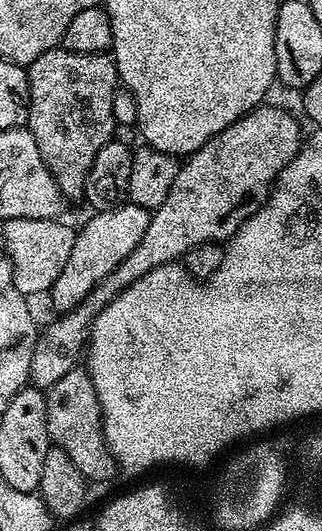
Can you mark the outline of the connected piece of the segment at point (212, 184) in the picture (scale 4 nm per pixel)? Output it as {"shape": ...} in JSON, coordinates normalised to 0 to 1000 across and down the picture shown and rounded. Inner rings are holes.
{"shape":[[[811,194],[795,203],[780,205],[764,217],[752,217],[727,232],[714,232],[714,239],[702,239],[677,254],[665,254],[646,264],[627,279],[602,290],[593,290],[550,316],[540,330],[540,352],[528,352],[528,367],[516,367],[516,382],[503,382],[503,390],[491,390],[472,401],[466,412],[466,427],[453,427],[453,443],[441,443],[441,458],[429,458],[429,465],[416,465],[416,473],[404,473],[404,480],[391,480],[391,488],[379,488],[379,495],[366,495],[366,503],[354,503],[354,510],[342,510],[342,518],[329,518],[329,525],[317,525],[317,533],[304,540],[292,540],[292,548],[280,548],[280,556],[267,556],[267,563],[255,563],[255,571],[242,571],[211,589],[165,595],[165,605],[149,614],[121,621],[112,644],[106,646],[106,669],[93,669],[93,706],[87,708],[90,719],[115,733],[149,734],[168,729],[168,721],[180,721],[180,714],[193,714],[193,706],[205,706],[224,695],[239,693],[252,685],[255,667],[264,663],[273,638],[286,633],[286,612],[304,601],[304,593],[317,593],[323,580],[345,571],[357,559],[376,552],[391,540],[404,540],[429,525],[441,525],[447,518],[466,510],[478,510],[506,499],[531,499],[556,493],[575,480],[578,473],[590,473],[602,465],[627,458],[696,458],[705,456],[733,437],[758,426],[764,412],[776,412],[804,397],[811,390],[832,380],[832,365],[845,362],[857,341],[870,333],[873,322],[901,307],[901,299],[932,279],[938,271],[938,249],[932,250],[932,235],[891,213],[882,205],[866,205],[857,198],[832,198],[835,194]]]}

